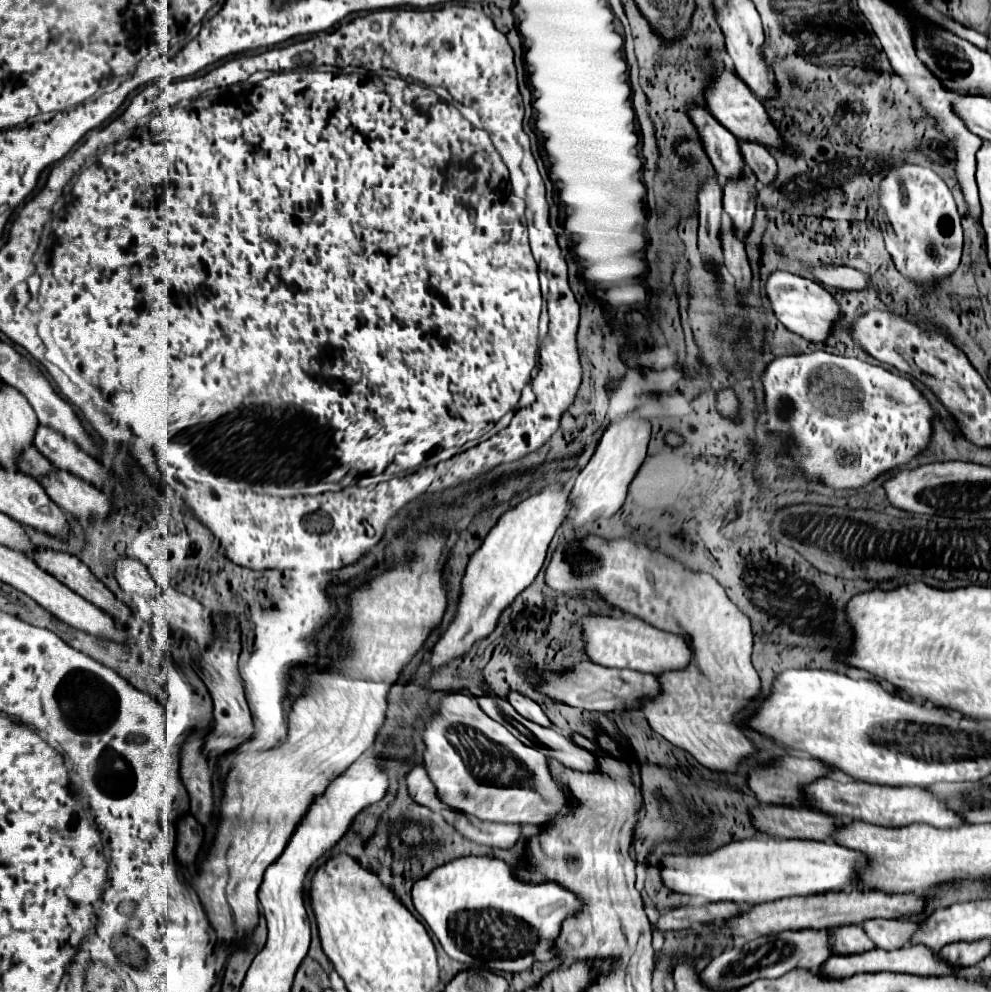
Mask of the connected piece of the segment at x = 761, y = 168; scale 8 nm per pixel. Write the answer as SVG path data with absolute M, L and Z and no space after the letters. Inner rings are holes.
M741 140L739 142L739 150L743 152L745 164L753 170L753 174L757 176L759 182L769 184L775 178L777 164L775 164L775 158L767 152L765 146L749 142L749 140Z

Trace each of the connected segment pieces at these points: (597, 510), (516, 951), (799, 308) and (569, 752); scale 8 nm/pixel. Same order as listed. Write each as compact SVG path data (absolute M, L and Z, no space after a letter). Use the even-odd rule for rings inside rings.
M627 416L621 422L613 422L601 436L595 454L591 456L589 464L581 470L581 474L575 480L575 486L569 494L569 522L571 526L587 526L591 522L597 522L601 518L611 518L619 512L619 508L625 504L627 488L633 482L635 474L639 472L639 466L643 464L643 458L647 454L647 444L651 436L651 426L647 420L635 420Z
M465 856L417 880L413 906L453 960L493 972L523 972L549 954L559 938L561 922L575 916L583 900L551 880L521 880L513 866L499 858Z
M773 272L765 284L767 300L773 308L775 318L795 334L811 342L823 342L831 330L831 326L841 318L839 302L815 280L795 276L791 272Z
M513 712L513 718L535 734L537 742L531 742L531 744L545 750L551 756L557 756L557 760L563 766L567 766L571 770L579 770L579 772L599 772L599 756L595 752L589 752L589 750L577 746L571 738L563 736L561 732L555 732L551 728L543 728L535 722L525 720L517 712Z

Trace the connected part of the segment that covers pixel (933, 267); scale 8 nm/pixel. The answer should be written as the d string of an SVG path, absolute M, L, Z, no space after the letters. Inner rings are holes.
M895 166L879 182L877 218L885 238L887 252L893 256L901 274L913 280L931 282L949 276L961 260L963 230L961 216L947 184L923 166ZM937 250L937 254L935 254Z

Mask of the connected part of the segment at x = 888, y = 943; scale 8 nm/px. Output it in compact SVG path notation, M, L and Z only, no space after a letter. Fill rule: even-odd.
M867 920L861 922L861 928L877 948L897 950L901 946L907 946L907 938L911 938L915 924L901 920Z

